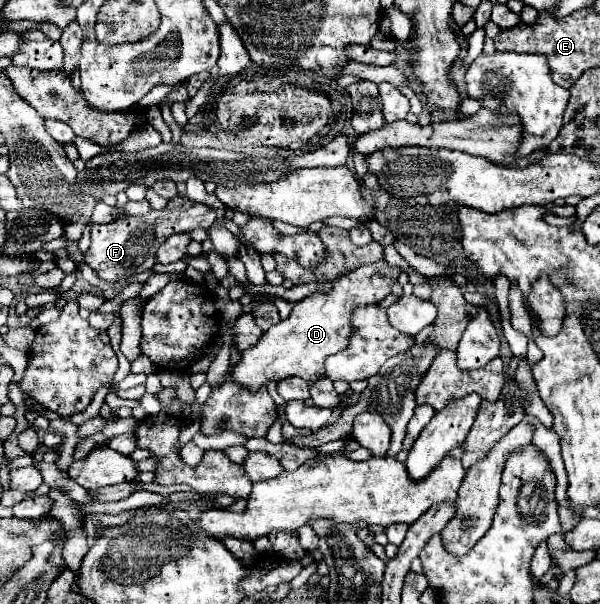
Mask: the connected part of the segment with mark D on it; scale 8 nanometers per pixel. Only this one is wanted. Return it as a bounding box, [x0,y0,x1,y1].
[229,263,399,391]

